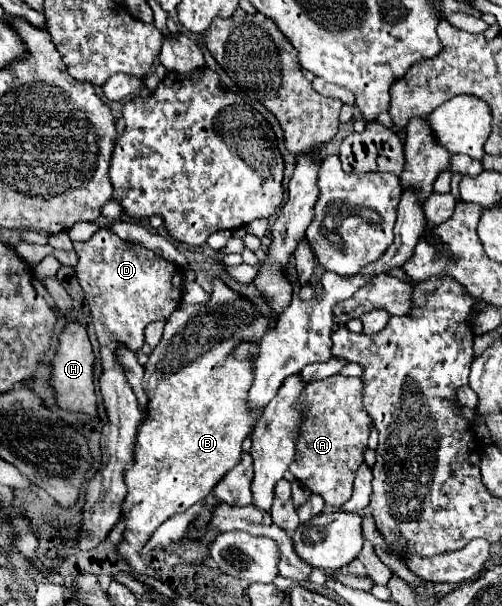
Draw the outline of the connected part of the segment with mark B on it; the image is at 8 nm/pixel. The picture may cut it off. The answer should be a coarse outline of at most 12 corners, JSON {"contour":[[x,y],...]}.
{"contour":[[214,279],[144,365],[120,555],[238,463],[268,319]]}

